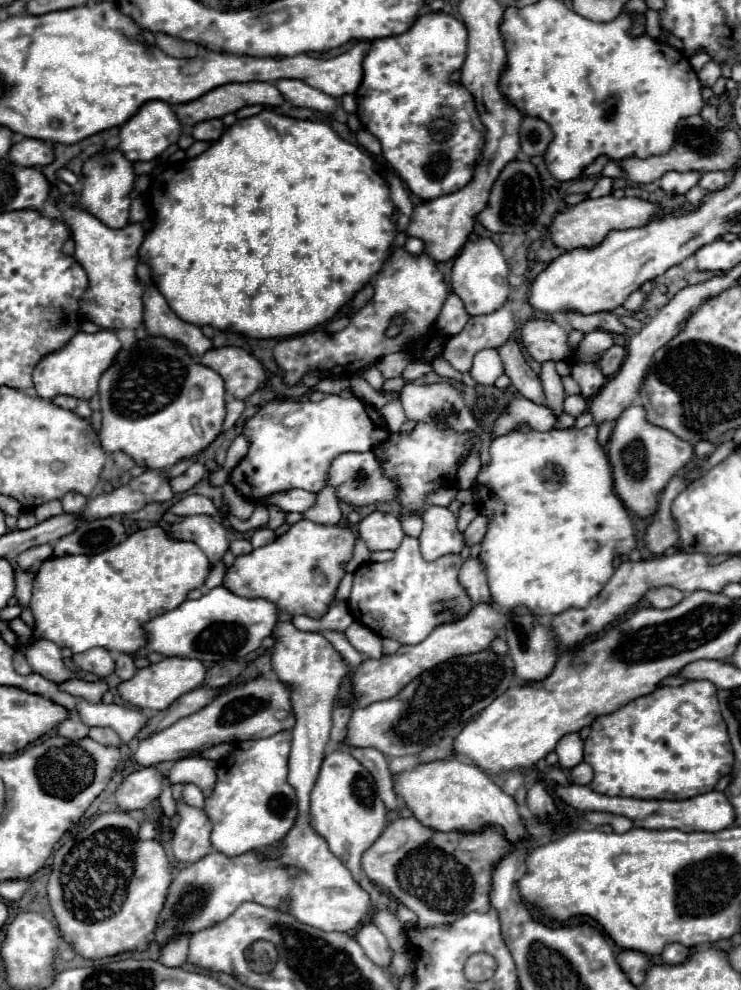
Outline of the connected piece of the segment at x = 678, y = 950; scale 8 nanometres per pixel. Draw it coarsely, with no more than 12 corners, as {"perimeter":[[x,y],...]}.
{"perimeter":[[676,943],[666,945],[662,959],[668,965],[686,961],[690,949]]}

